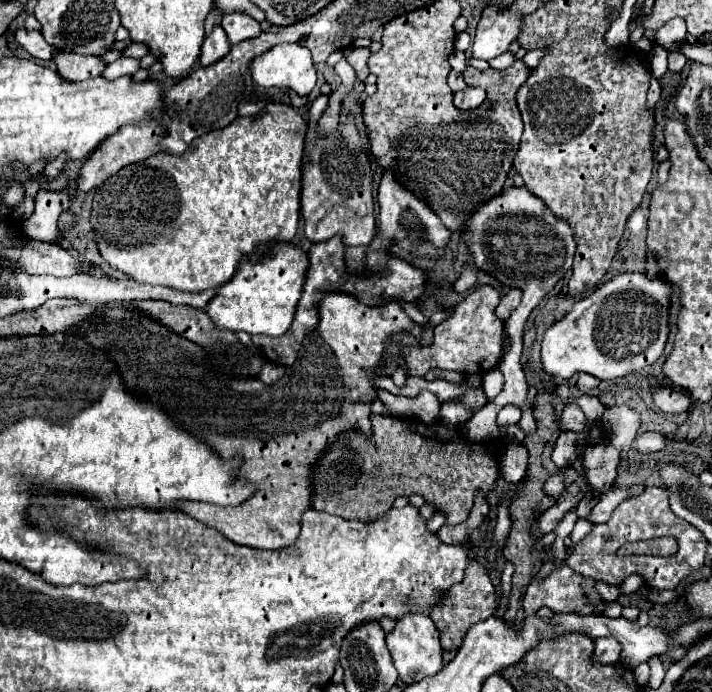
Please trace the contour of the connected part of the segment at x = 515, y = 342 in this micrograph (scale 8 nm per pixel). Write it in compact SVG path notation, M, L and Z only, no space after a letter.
M510 187L498 193L494 201L486 201L478 213L462 227L464 243L470 251L472 263L476 269L492 275L496 281L500 281L504 287L518 287L522 291L522 301L516 307L516 311L506 321L506 331L510 335L510 349L502 357L502 373L504 373L504 389L502 393L482 409L470 417L466 423L466 433L470 441L490 441L496 439L496 415L504 405L520 405L524 409L524 385L526 377L520 365L522 355L522 329L536 305L548 295L556 283L564 277L566 271L572 269L574 253L576 253L576 241L574 231L566 221L560 221L554 217L554 227L544 227L544 211L546 205L530 193L526 187Z

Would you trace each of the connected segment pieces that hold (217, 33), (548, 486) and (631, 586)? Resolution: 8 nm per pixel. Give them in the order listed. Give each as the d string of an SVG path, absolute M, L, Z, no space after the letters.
M220 25L214 27L214 31L206 37L204 45L202 45L202 55L200 55L200 67L208 67L214 65L216 61L220 61L222 57L226 57L226 53L230 51L230 43L228 37L224 33L224 29Z
M554 473L554 475L550 475L548 481L544 483L544 493L546 493L548 497L552 497L552 499L558 501L560 493L564 493L564 489L566 489L564 485L566 485L566 477L560 475L560 473Z
M630 575L630 577L626 577L624 583L620 585L620 593L622 593L622 595L630 595L630 591L638 591L640 585L642 585L642 577Z

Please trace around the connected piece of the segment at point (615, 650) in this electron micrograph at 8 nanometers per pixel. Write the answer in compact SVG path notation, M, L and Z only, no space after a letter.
M602 637L596 639L596 649L594 649L594 661L598 663L618 663L622 645L618 645L618 641L614 641L614 637Z

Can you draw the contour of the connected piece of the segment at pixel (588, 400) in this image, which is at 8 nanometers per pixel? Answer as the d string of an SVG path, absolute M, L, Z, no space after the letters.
M584 395L584 397L580 397L580 399L570 399L568 403L578 403L584 411L586 411L586 419L592 423L592 421L600 421L602 419L602 413L604 413L604 405L596 399L596 397L592 397L592 395Z

